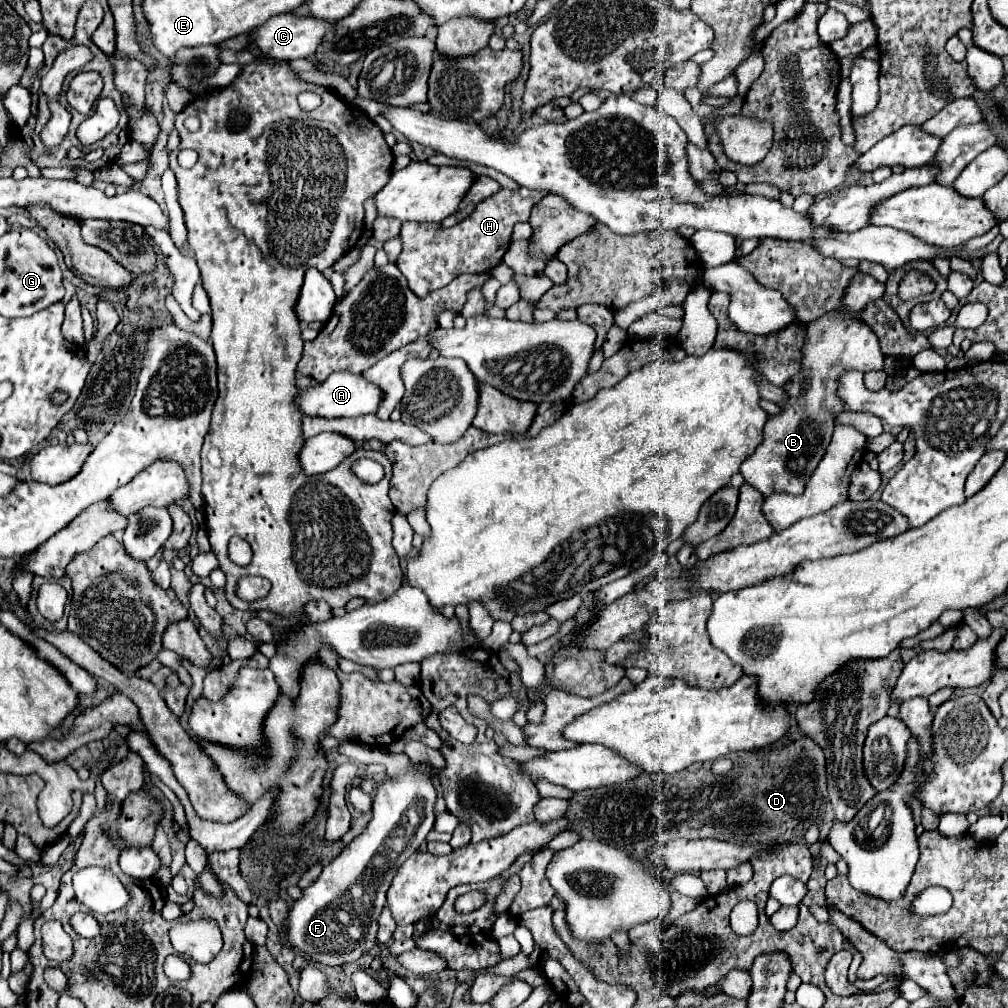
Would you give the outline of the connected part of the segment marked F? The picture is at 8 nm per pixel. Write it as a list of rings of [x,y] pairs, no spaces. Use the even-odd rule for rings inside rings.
[[[407,768],[397,778],[387,778],[383,784],[379,784],[375,798],[373,798],[373,818],[371,818],[371,822],[367,824],[367,828],[357,838],[353,838],[343,848],[343,852],[337,858],[333,858],[329,864],[323,866],[321,876],[309,888],[303,890],[299,900],[295,900],[293,908],[287,912],[285,928],[279,936],[279,942],[285,948],[301,950],[313,962],[327,964],[327,966],[343,966],[343,964],[357,962],[369,950],[377,948],[377,930],[379,930],[377,918],[379,918],[379,914],[385,906],[385,894],[391,886],[391,880],[393,880],[397,868],[413,852],[417,852],[417,848],[425,842],[427,834],[433,830],[435,800],[431,800],[431,798],[437,798],[437,790],[433,786],[433,774],[431,772]],[[409,806],[411,806],[411,812],[423,814],[423,820],[419,822],[419,826],[409,824],[409,818],[407,818]]]

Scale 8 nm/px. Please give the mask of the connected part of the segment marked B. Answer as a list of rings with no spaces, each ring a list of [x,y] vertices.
[[[825,314],[805,324],[801,372],[793,376],[789,386],[785,386],[787,398],[779,402],[781,412],[767,418],[763,442],[757,446],[753,456],[741,464],[745,482],[755,486],[763,496],[771,496],[773,492],[801,494],[805,478],[813,474],[831,442],[835,416],[845,408],[845,402],[837,396],[837,376],[849,370],[871,372],[879,368],[883,368],[879,340],[873,330],[863,326],[859,320],[853,320],[847,314]]]

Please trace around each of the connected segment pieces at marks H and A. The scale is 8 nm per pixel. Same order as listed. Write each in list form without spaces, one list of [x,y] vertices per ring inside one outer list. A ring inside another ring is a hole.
[[[501,188],[493,196],[481,200],[465,220],[445,230],[439,224],[403,222],[403,250],[397,266],[409,280],[411,292],[417,296],[427,296],[429,292],[447,286],[459,274],[479,274],[495,268],[511,244],[513,226],[517,222],[527,222],[533,204],[537,204],[545,194],[549,192],[537,192],[531,188]]]
[[[333,372],[325,382],[319,382],[311,388],[299,390],[295,406],[305,416],[355,418],[355,416],[363,416],[363,414],[375,414],[379,402],[381,402],[381,390],[375,384],[369,384],[361,374]]]

